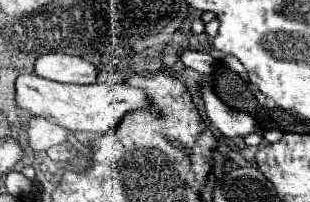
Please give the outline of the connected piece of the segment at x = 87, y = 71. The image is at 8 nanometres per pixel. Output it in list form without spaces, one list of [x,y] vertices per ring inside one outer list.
[[[46,53],[36,59],[36,75],[44,79],[52,79],[58,83],[78,83],[78,85],[88,85],[96,83],[98,69],[84,61],[78,55],[68,55],[68,53]]]

